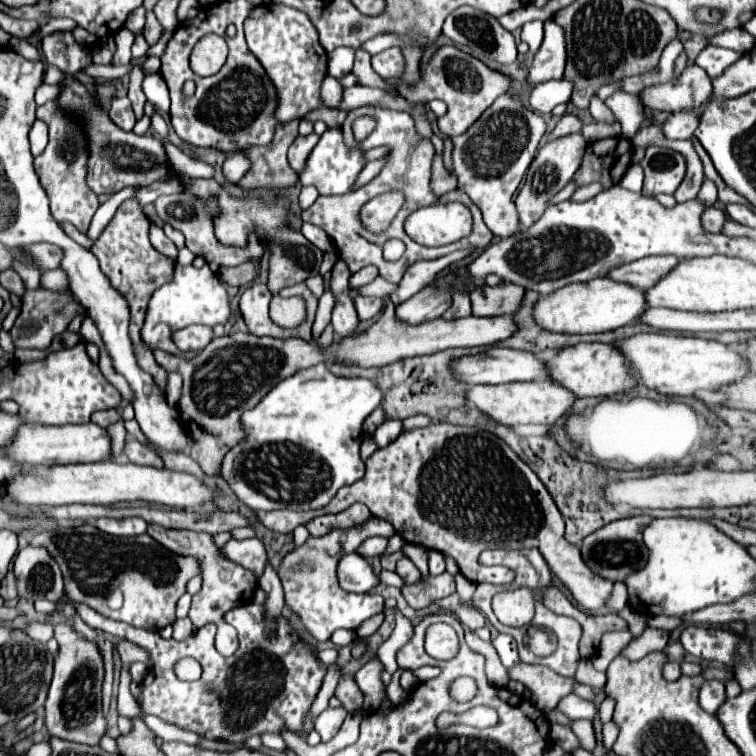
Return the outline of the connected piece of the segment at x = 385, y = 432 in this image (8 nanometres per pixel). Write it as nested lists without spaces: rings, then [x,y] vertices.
[[[385,420],[373,434],[373,440],[379,448],[385,448],[387,444],[391,444],[399,434],[401,434],[401,420]]]

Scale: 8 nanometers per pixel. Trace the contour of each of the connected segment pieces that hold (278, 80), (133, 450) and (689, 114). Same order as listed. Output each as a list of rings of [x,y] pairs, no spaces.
[[[259,4],[245,20],[245,38],[249,50],[263,64],[269,80],[279,92],[275,120],[289,122],[323,106],[319,90],[327,76],[327,52],[319,44],[315,26],[305,12],[283,4]]]
[[[127,440],[125,442],[125,456],[135,462],[135,464],[143,464],[143,466],[155,466],[155,468],[163,468],[161,458],[151,452],[147,446],[139,444],[137,440]]]
[[[681,110],[681,112],[669,114],[669,118],[663,122],[663,132],[667,138],[687,140],[693,136],[697,126],[699,126],[699,112]]]

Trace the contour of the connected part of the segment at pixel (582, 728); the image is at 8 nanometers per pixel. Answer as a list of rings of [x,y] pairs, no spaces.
[[[573,720],[571,730],[575,732],[575,736],[579,738],[579,742],[585,750],[591,752],[595,748],[595,734],[593,734],[593,726],[589,720]]]

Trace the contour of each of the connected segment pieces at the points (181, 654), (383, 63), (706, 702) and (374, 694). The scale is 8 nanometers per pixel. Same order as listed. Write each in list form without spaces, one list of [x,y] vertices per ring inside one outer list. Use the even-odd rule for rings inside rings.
[[[73,602],[75,612],[81,620],[97,630],[103,630],[111,636],[125,638],[149,654],[149,672],[141,682],[139,706],[145,714],[155,714],[165,722],[171,722],[183,730],[197,732],[209,740],[223,740],[229,744],[245,744],[247,738],[259,736],[265,732],[279,734],[281,730],[291,730],[305,738],[313,728],[311,704],[323,684],[327,666],[317,658],[317,652],[297,638],[289,622],[279,616],[279,628],[275,636],[267,636],[265,626],[265,604],[249,604],[233,608],[223,616],[223,620],[235,626],[239,634],[239,648],[233,656],[223,658],[215,646],[215,624],[207,624],[193,632],[185,640],[165,640],[159,632],[135,628],[123,622],[113,622],[99,616],[85,604]],[[193,656],[203,666],[203,674],[195,682],[181,682],[173,666],[177,660]],[[213,686],[213,692],[205,688]]]
[[[387,48],[373,58],[373,70],[383,78],[393,78],[403,72],[403,56],[399,48]]]
[[[705,680],[699,692],[699,704],[703,710],[707,710],[709,714],[715,714],[723,704],[725,698],[725,688],[721,680]]]
[[[375,656],[373,660],[367,660],[367,664],[355,674],[359,688],[365,694],[365,704],[363,704],[365,712],[377,710],[385,698],[385,684],[381,680],[383,670],[385,668],[383,668],[381,660]]]

